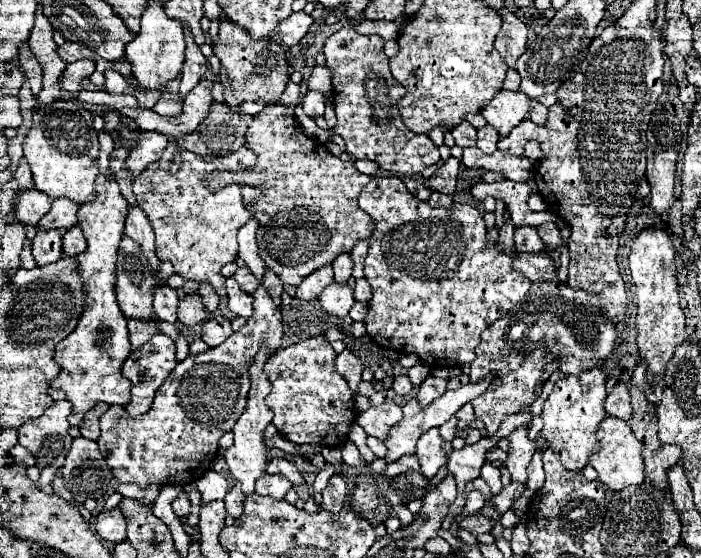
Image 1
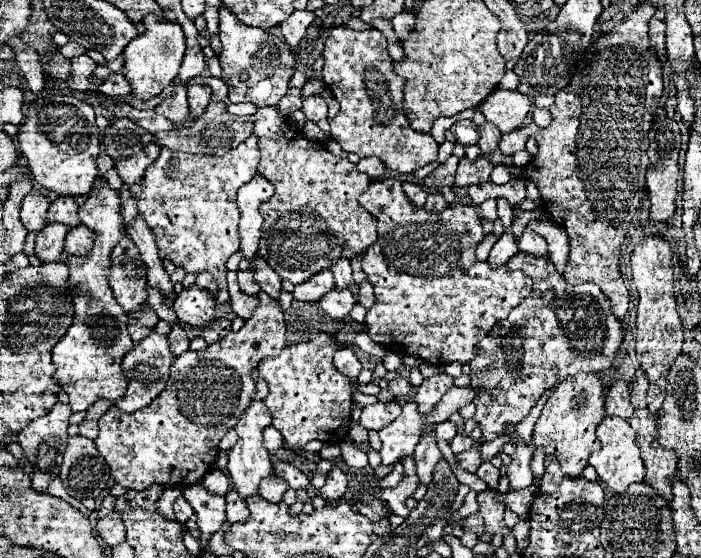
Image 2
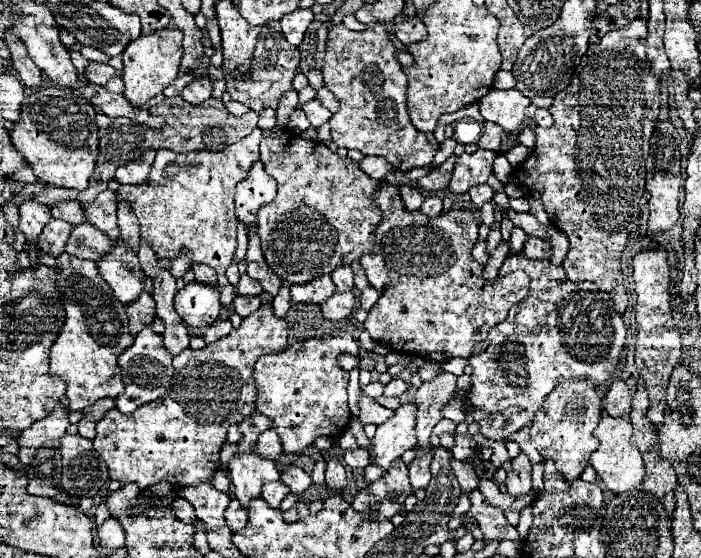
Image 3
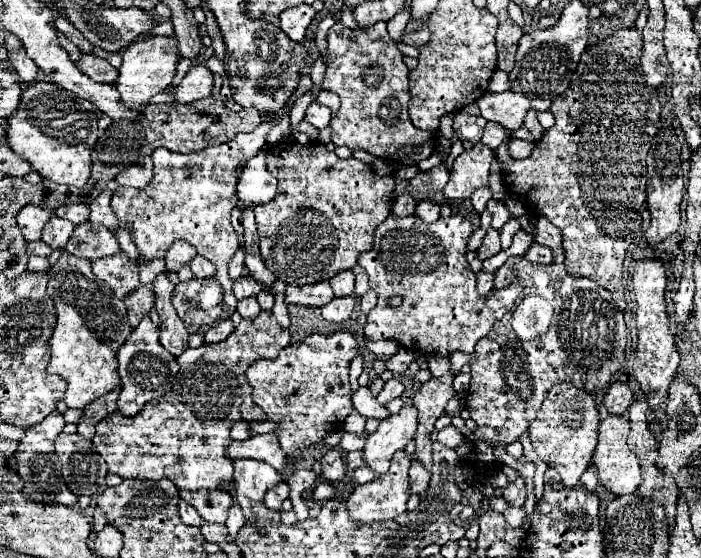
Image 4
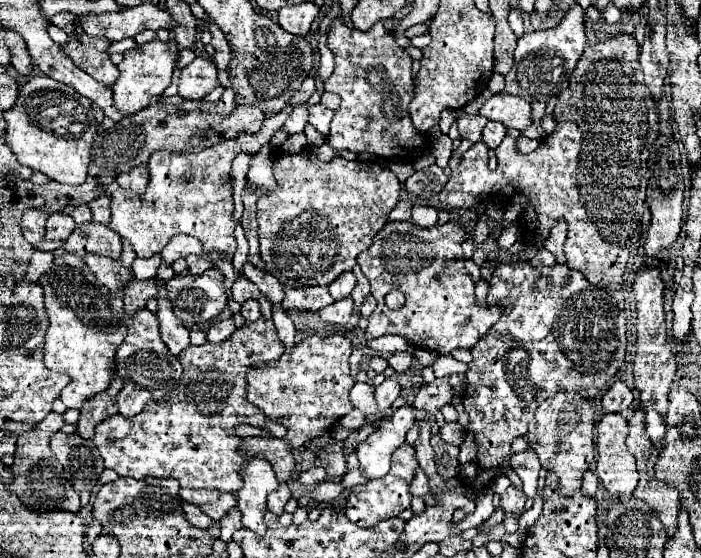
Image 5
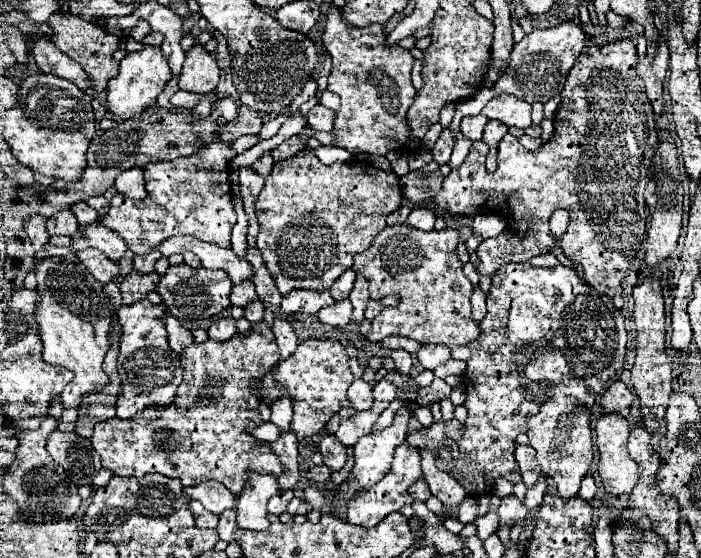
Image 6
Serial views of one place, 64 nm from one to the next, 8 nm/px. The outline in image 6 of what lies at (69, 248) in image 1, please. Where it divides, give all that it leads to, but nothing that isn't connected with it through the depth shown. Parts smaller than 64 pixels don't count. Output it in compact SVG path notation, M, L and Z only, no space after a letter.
M96 222L88 226L78 226L76 234L72 236L72 248L74 252L80 252L84 248L96 248L104 252L110 260L118 262L126 250L126 244L124 240L120 240L120 234Z

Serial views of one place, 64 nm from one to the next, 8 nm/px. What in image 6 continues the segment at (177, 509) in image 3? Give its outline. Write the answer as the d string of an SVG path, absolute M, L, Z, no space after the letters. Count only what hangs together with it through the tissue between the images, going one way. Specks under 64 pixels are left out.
M188 502L188 508L190 508L198 528L216 528L218 516L212 516L200 502Z

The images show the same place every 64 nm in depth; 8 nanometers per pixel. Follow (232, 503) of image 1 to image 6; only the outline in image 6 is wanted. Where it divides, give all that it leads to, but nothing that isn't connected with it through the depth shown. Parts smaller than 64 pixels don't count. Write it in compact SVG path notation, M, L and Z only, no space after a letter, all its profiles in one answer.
M224 510L220 514L220 522L216 526L216 532L220 536L220 540L226 540L226 542L232 542L234 540L234 532L238 530L238 524L236 524L236 510Z

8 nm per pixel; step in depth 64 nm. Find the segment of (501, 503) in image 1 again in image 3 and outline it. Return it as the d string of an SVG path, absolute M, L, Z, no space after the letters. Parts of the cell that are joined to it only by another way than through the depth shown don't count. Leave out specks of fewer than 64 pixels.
M472 490L470 502L472 502L470 516L478 520L478 526L484 532L484 538L486 538L484 542L504 540L504 538L510 538L510 534L512 534L514 542L520 542L520 536L518 536L516 528L506 522L504 512L500 508L496 508L496 506L488 504L480 490Z

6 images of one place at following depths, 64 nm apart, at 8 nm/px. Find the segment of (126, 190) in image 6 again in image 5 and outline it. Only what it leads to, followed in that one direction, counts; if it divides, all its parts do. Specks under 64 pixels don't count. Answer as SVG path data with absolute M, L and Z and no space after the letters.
M140 164L140 166L132 168L130 172L124 172L124 174L116 176L118 186L128 188L128 190L132 190L136 194L144 192L144 188L148 186L148 180L150 180L150 174L148 174L148 166L146 164Z

